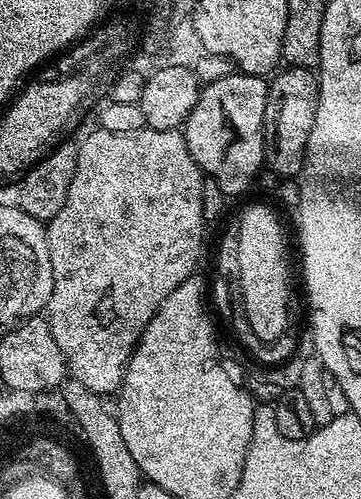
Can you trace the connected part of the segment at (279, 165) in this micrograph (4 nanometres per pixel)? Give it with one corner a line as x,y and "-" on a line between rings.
308,67
278,70
268,80
269,100
265,110
265,161
281,177
300,176
307,153
307,141
315,126
315,109
319,105
318,76

